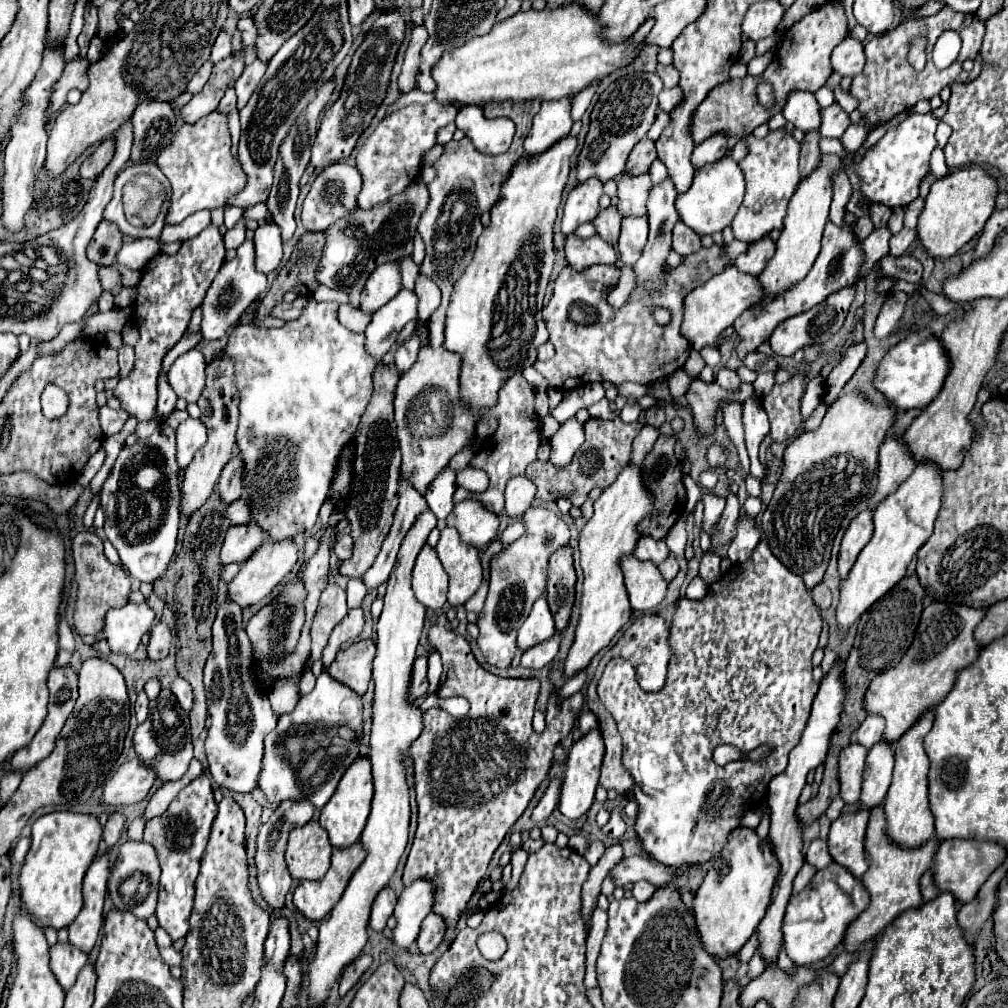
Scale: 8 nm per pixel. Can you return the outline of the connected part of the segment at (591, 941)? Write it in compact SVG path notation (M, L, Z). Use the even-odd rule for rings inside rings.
M595 908L591 916L591 934L587 938L587 976L585 976L585 982L591 984L591 988L595 986L595 960L597 960L605 930L607 930L607 912L601 908Z

